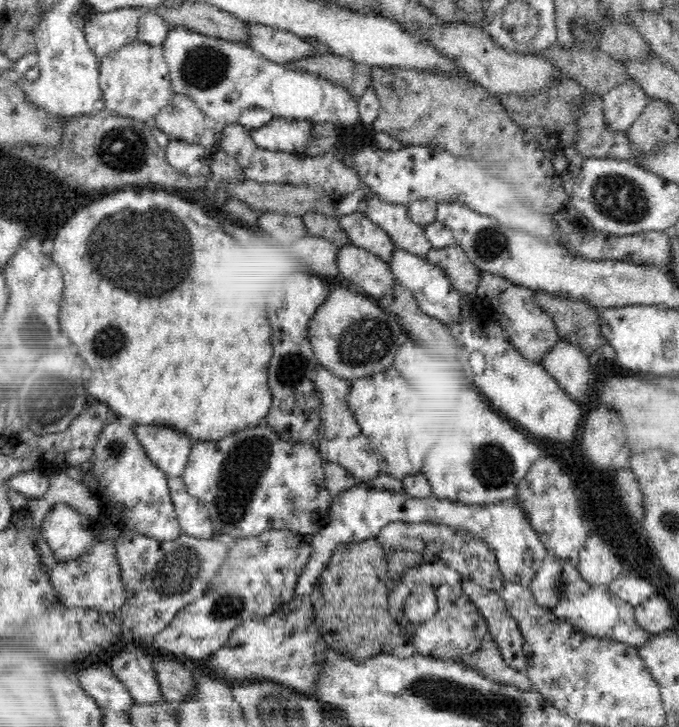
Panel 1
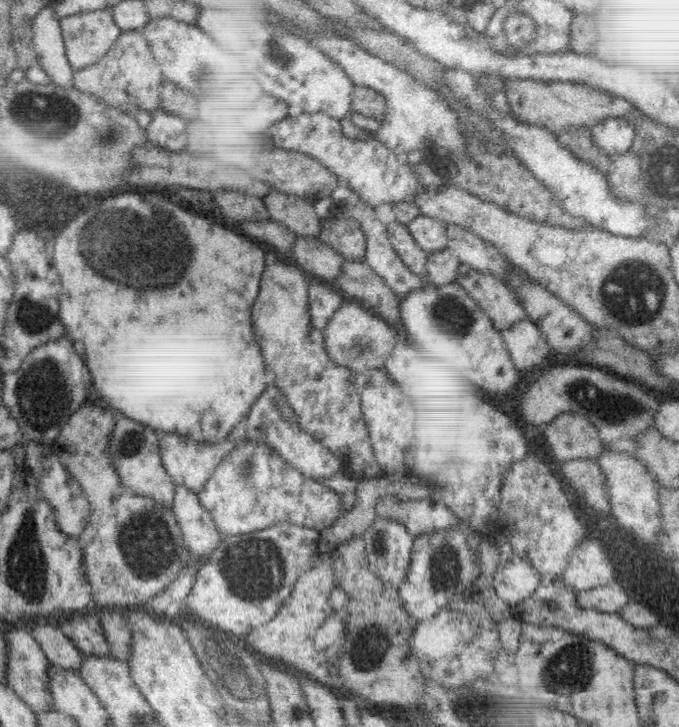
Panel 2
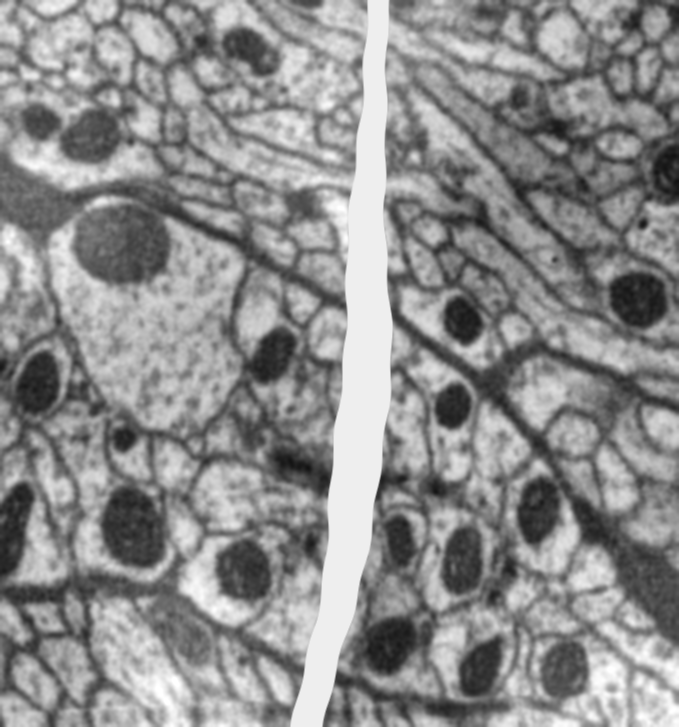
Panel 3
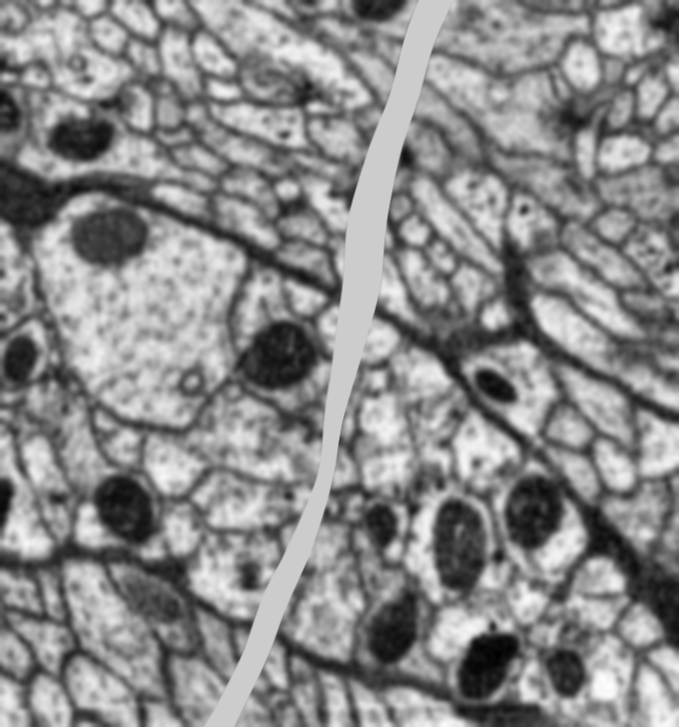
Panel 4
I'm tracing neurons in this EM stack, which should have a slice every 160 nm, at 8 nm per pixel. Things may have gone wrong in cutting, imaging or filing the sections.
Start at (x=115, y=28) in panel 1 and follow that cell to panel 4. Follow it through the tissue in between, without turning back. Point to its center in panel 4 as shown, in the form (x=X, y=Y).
(x=57, y=35)

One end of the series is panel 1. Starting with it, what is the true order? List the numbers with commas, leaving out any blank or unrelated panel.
1, 2, 3, 4

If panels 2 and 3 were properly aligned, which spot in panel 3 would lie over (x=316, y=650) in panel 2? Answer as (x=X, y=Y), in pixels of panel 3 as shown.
(x=301, y=648)

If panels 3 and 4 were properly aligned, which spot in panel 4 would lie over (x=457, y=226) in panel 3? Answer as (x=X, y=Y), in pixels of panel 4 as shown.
(x=459, y=229)

